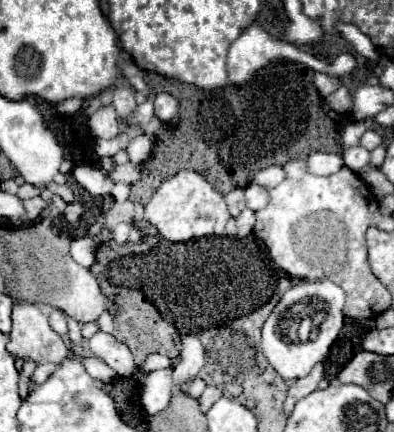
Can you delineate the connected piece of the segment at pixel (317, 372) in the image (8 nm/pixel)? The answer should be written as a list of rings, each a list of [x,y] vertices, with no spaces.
[[[318,363],[318,365],[314,365],[314,369],[312,369],[306,377],[296,379],[296,381],[290,385],[290,389],[288,389],[288,399],[286,399],[286,405],[284,405],[286,415],[290,415],[292,407],[294,407],[302,397],[306,397],[306,395],[310,395],[312,391],[318,389],[318,381],[320,381],[322,377],[324,377],[324,365]]]

